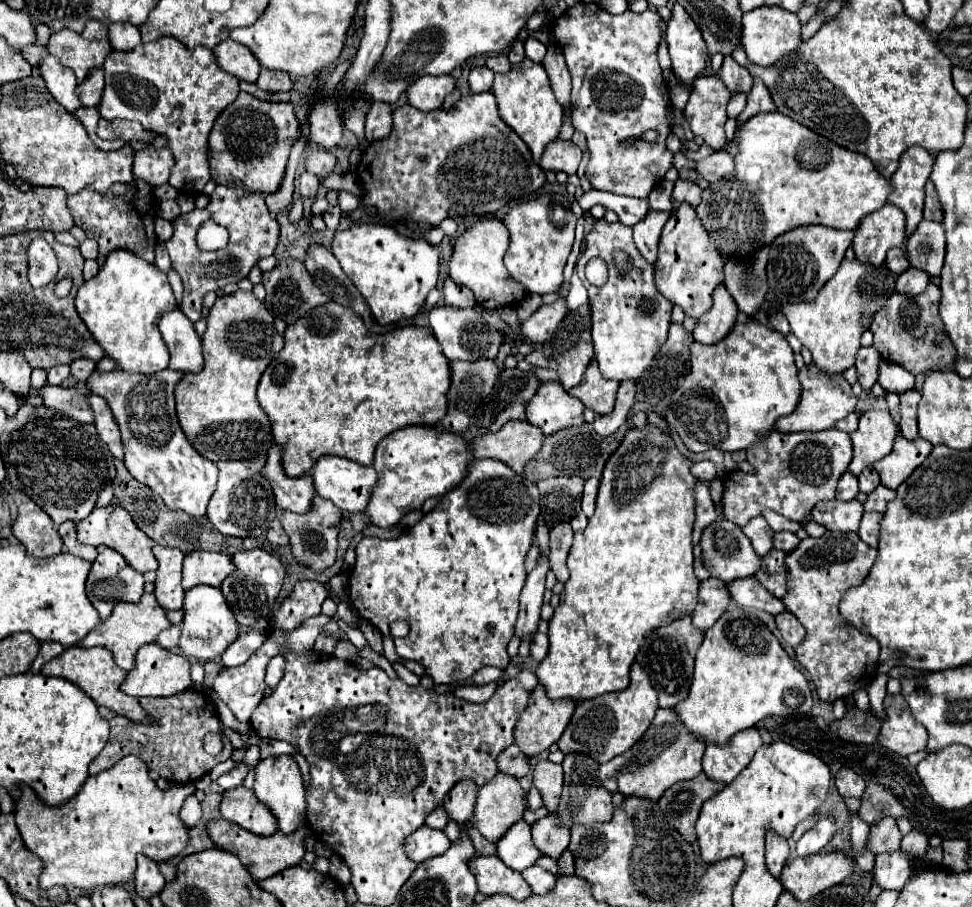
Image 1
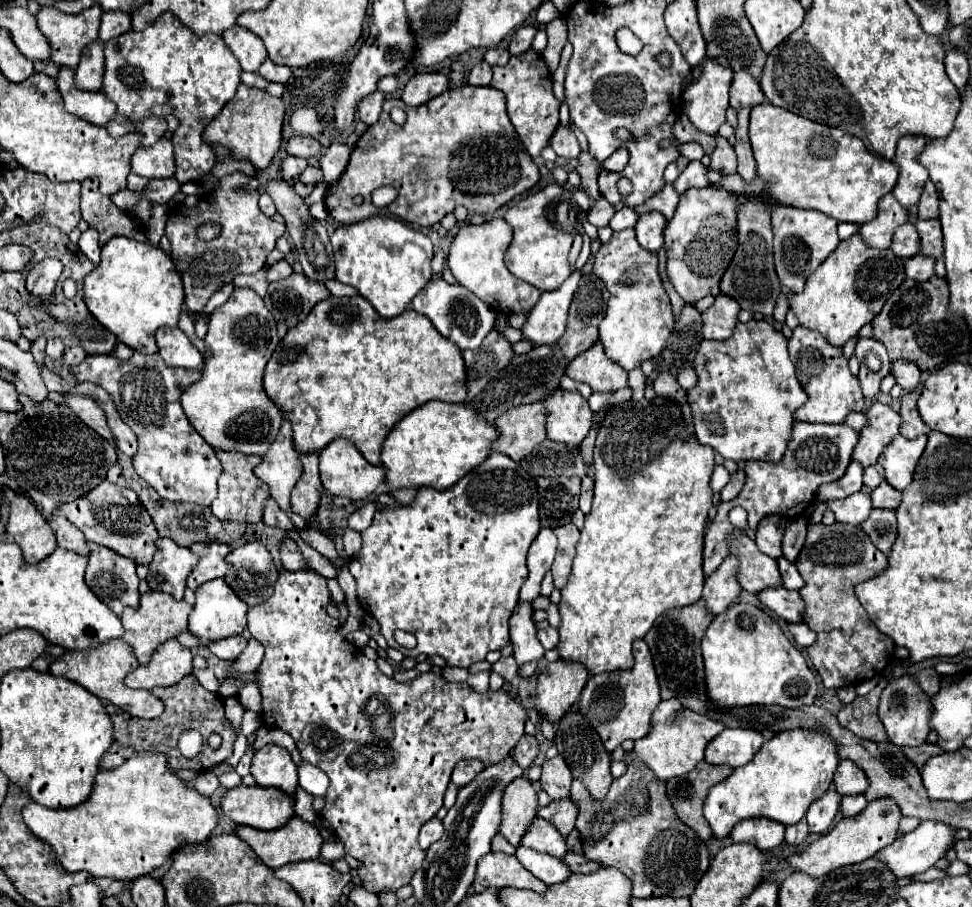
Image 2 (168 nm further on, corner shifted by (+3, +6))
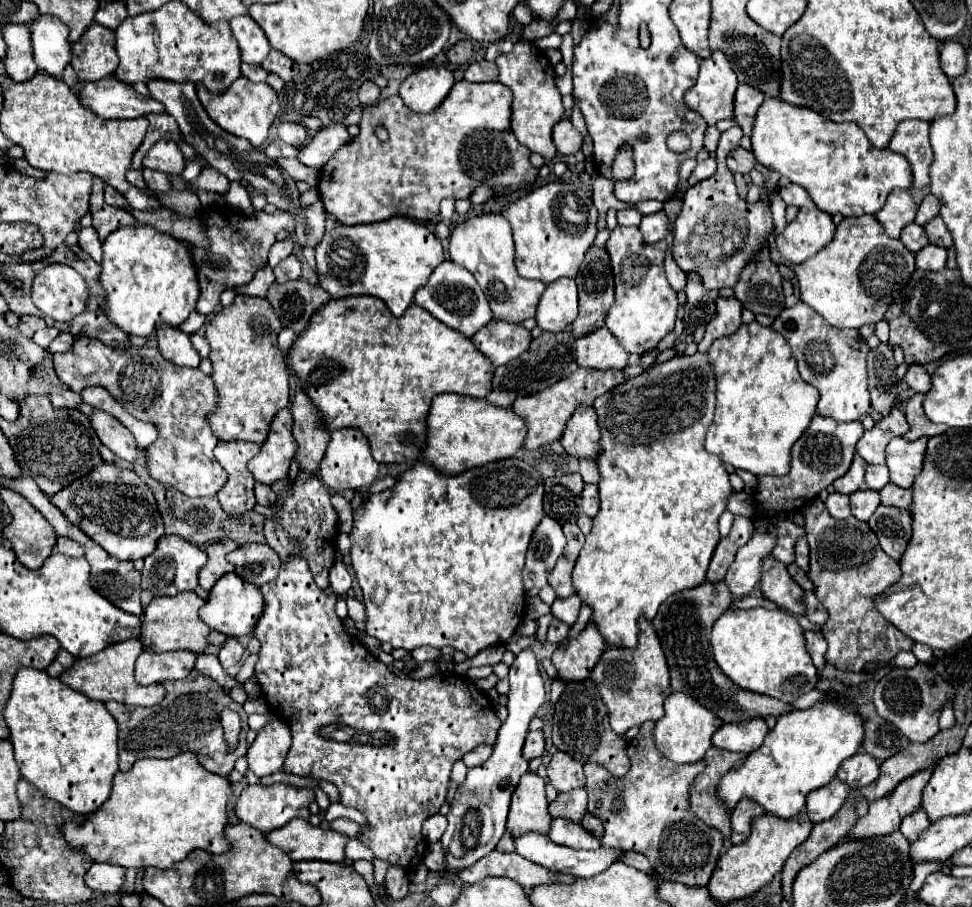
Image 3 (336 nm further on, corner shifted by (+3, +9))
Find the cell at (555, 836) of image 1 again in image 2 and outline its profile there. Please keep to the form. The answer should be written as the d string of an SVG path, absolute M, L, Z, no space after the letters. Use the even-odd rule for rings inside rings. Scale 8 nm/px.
M565 798L565 800L555 800L549 806L541 808L537 812L539 818L553 822L553 826L557 826L557 830L561 832L563 838L569 836L569 832L575 828L575 818L577 818L577 806Z

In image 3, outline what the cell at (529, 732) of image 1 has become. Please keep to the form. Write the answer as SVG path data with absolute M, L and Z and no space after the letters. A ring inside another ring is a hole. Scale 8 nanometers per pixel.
M587 623L587 627L577 637L571 637L565 645L557 647L551 661L563 681L581 681L591 675L603 651L605 639L601 639L601 633L597 633L597 629Z

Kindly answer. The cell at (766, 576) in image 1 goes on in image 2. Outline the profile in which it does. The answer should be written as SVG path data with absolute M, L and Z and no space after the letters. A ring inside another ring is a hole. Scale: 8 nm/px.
M779 558L777 560L777 564L779 564L779 572L781 572L781 580L783 580L783 588L787 588L787 590L799 590L805 582L803 582L803 578L799 576L799 572L797 572L797 568L795 568L795 564L793 562L789 562L787 558Z

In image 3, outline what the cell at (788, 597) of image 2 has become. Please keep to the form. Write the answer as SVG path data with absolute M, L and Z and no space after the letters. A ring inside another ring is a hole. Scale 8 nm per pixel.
M807 591L805 597L803 597L803 601L805 601L805 605L807 605L807 619L813 621L813 623L819 623L819 625L825 625L829 615L827 615L825 607L819 603L819 599L815 597L815 593Z

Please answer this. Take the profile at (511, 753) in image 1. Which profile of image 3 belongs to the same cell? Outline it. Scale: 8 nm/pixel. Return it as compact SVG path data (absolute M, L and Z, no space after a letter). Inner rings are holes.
M531 731L527 735L527 741L525 741L525 747L523 747L523 757L527 761L535 759L535 757L541 757L545 753L545 739L543 739L543 731Z

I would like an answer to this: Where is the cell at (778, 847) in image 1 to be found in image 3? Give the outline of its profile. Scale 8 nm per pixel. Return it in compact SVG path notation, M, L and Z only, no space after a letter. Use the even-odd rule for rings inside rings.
M741 799L731 815L731 841L741 843L751 831L751 819L763 815L765 811L751 799Z

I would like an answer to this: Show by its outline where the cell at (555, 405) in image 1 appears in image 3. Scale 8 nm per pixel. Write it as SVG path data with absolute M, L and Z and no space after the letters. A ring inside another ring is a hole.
M579 407L569 419L565 433L561 437L561 445L565 451L577 459L599 459L601 433L597 425L597 413L593 407Z

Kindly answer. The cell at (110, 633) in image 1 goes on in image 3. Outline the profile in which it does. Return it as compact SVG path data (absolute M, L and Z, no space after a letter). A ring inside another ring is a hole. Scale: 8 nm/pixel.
M183 591L175 597L155 597L149 607L143 611L143 627L141 627L141 639L145 649L151 651L177 651L177 649L189 649L195 653L203 653L209 643L207 635L211 629L199 619L199 609L205 605L205 599L201 599L195 591Z

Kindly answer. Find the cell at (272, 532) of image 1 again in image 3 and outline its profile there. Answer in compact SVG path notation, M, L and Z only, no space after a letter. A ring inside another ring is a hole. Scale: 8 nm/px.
M255 483L255 499L257 499L259 505L265 505L265 507L277 503L275 491L269 485L263 485L263 483Z

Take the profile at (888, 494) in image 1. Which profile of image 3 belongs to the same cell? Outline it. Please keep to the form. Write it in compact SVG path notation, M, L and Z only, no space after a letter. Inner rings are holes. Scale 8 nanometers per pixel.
M893 483L885 485L885 487L879 491L883 505L897 507L897 509L907 509L907 511L909 511L911 501L913 501L913 495L911 495L911 493L913 493L911 489L901 489L901 487L893 485Z

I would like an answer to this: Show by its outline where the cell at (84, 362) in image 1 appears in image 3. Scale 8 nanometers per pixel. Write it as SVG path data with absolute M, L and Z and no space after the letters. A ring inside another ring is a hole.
M61 332L57 337L50 343L49 352L53 353L65 353L69 351L73 345L73 335L69 333Z

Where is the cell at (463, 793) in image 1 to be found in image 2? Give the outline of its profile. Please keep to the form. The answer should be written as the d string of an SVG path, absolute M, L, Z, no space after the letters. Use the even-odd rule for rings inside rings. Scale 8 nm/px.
M461 760L455 770L453 770L453 776L451 776L451 782L459 788L459 786L465 786L469 784L479 772L483 770L483 764L477 762L477 760Z

